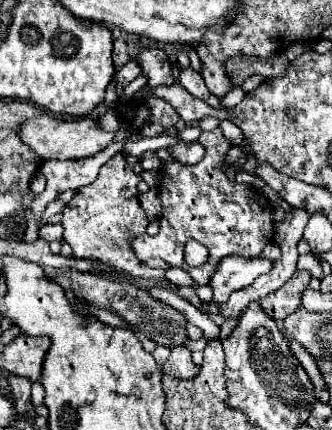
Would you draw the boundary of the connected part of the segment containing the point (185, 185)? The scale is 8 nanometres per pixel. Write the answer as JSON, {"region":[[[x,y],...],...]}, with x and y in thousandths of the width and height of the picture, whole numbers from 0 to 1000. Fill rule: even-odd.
{"region":[[[666,302],[605,307],[599,335],[617,344],[605,377],[569,386],[533,377],[503,344],[479,344],[467,358],[491,381],[491,414],[479,428],[479,456],[491,474],[491,498],[479,507],[485,535],[473,549],[425,544],[395,563],[407,595],[437,609],[449,600],[485,600],[515,619],[539,619],[575,637],[593,660],[623,660],[630,637],[654,623],[654,609],[690,591],[720,591],[732,600],[774,600],[786,581],[822,558],[822,507],[810,474],[792,474],[750,433],[696,423],[672,391],[654,381],[654,367],[678,367],[696,344],[690,330],[666,321]],[[581,553],[630,581],[630,605],[611,619],[569,623],[551,600],[557,558]]]}

